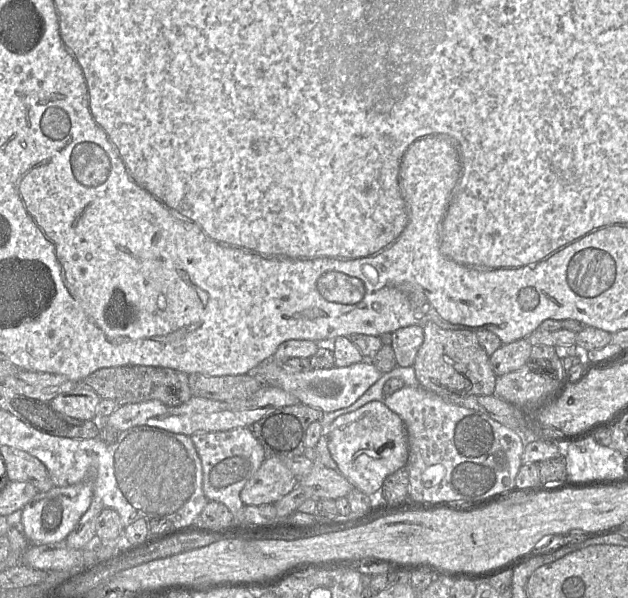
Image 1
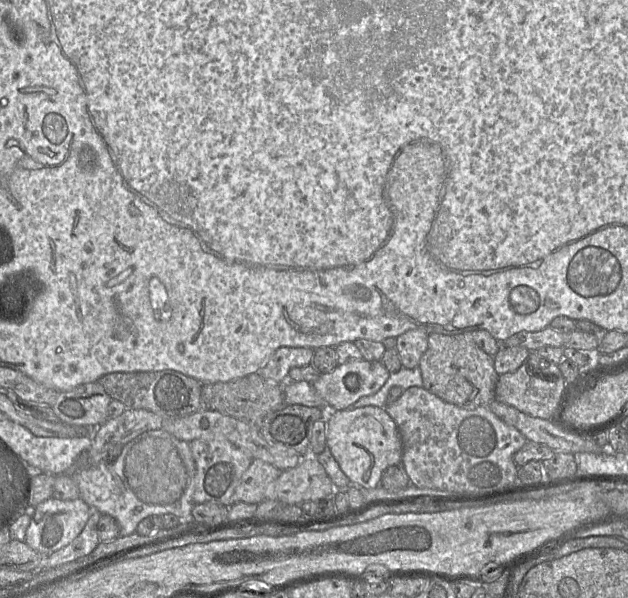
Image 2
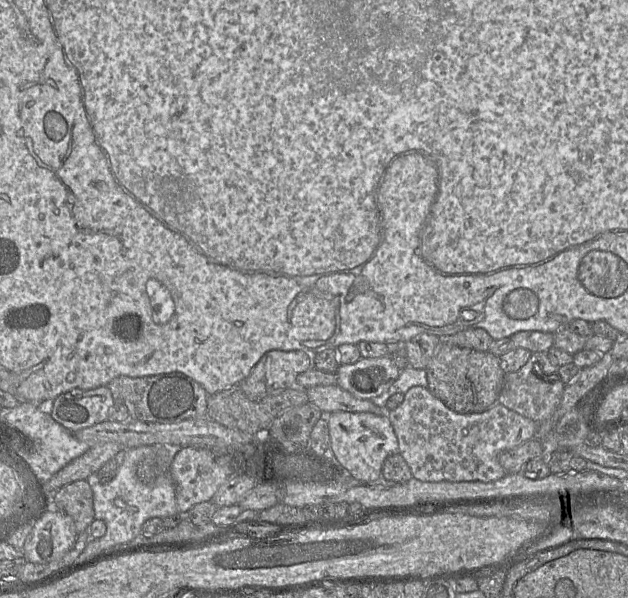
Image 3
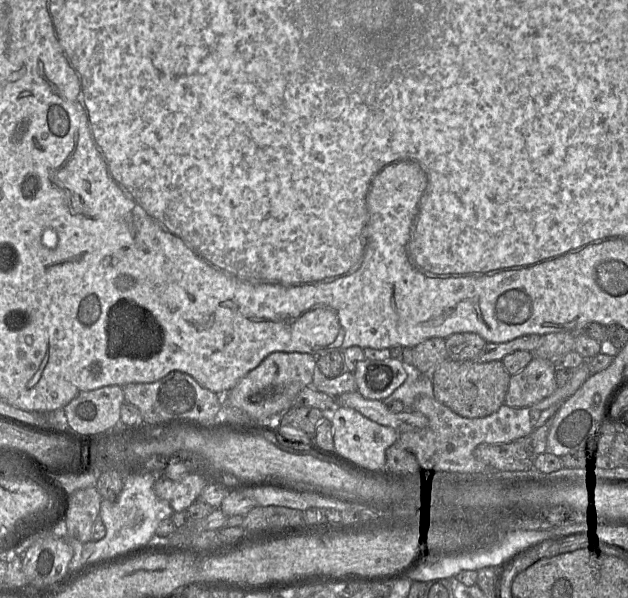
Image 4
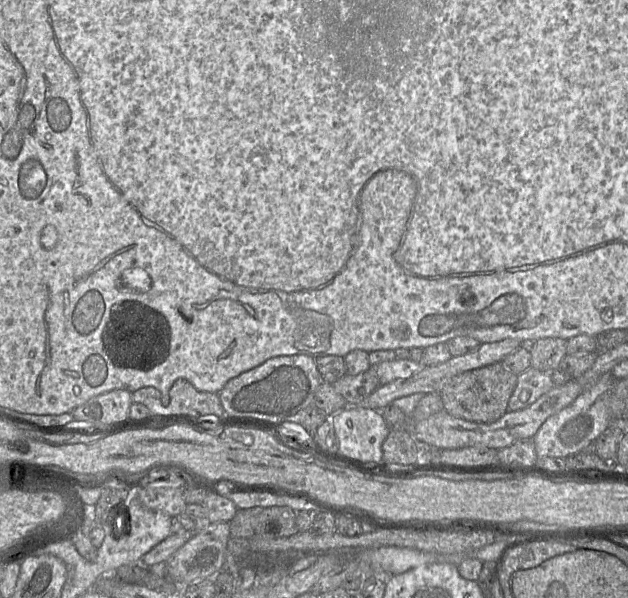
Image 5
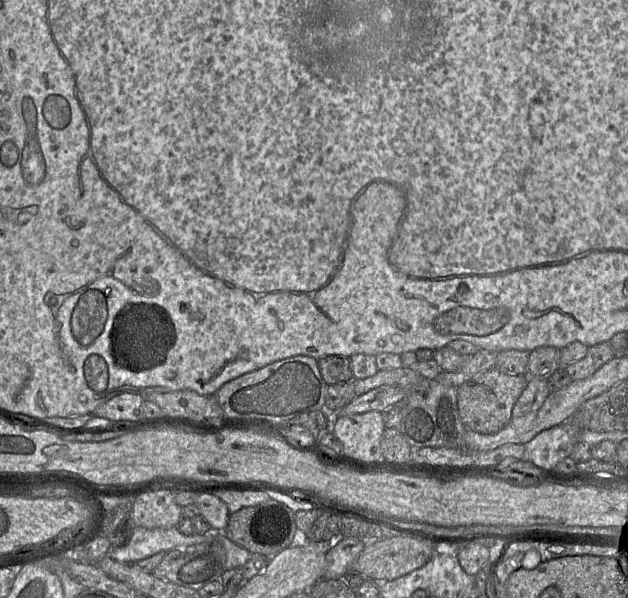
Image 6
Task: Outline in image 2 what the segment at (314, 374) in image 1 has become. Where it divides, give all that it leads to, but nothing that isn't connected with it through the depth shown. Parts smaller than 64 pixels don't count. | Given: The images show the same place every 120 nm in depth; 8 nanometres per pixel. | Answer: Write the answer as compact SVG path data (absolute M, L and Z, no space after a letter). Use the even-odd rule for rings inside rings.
M362 358L337 365L333 371L321 374L312 386L324 400L325 405L339 411L347 409L362 397L378 392L389 376L390 372L380 361L368 361Z

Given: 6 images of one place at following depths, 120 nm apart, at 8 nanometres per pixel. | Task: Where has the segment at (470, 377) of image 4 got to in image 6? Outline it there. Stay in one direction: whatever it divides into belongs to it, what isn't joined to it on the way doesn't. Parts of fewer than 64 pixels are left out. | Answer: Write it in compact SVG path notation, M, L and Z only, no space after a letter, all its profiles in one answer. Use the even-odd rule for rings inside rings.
M496 368L478 373L457 387L458 415L467 430L495 434L512 418L514 404L524 391L528 376L504 373Z

